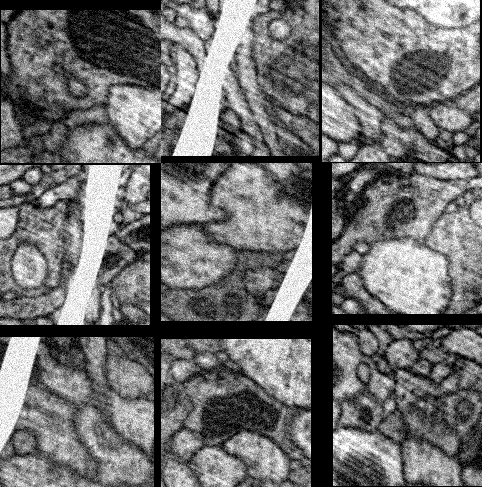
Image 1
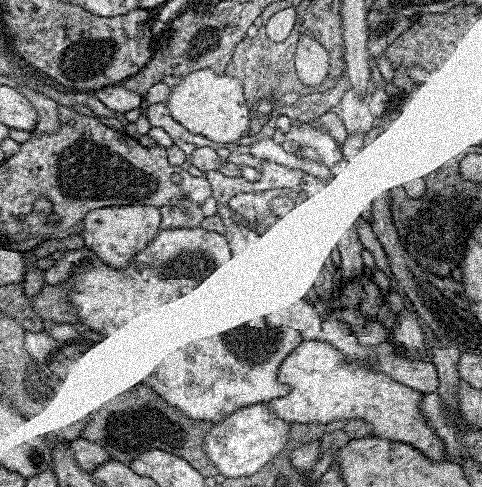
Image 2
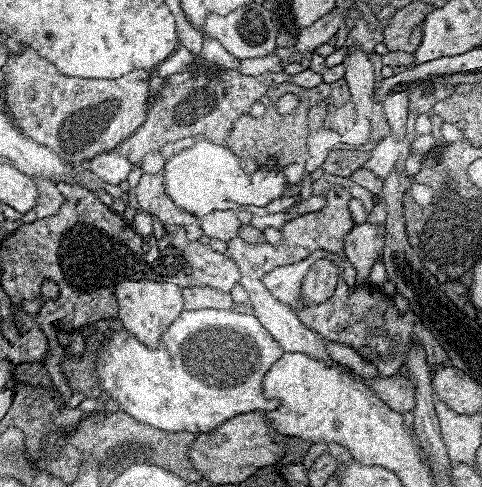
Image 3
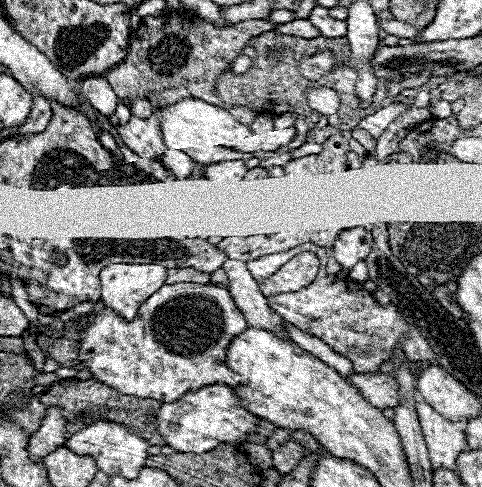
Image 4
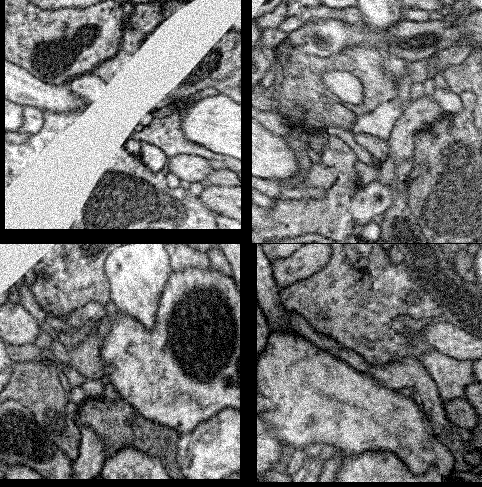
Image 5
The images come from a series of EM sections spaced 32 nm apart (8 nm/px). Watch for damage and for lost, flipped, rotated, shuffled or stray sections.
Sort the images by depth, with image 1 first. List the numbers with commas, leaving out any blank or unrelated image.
1, 2, 3, 4, 5

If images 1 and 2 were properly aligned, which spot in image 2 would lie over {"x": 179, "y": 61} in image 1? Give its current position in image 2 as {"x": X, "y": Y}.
{"x": 308, "y": 189}

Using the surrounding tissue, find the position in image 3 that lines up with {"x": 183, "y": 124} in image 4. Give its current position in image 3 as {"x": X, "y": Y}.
{"x": 192, "y": 169}

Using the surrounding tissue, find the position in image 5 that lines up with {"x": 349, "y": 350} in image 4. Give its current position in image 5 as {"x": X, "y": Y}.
{"x": 359, "y": 342}

